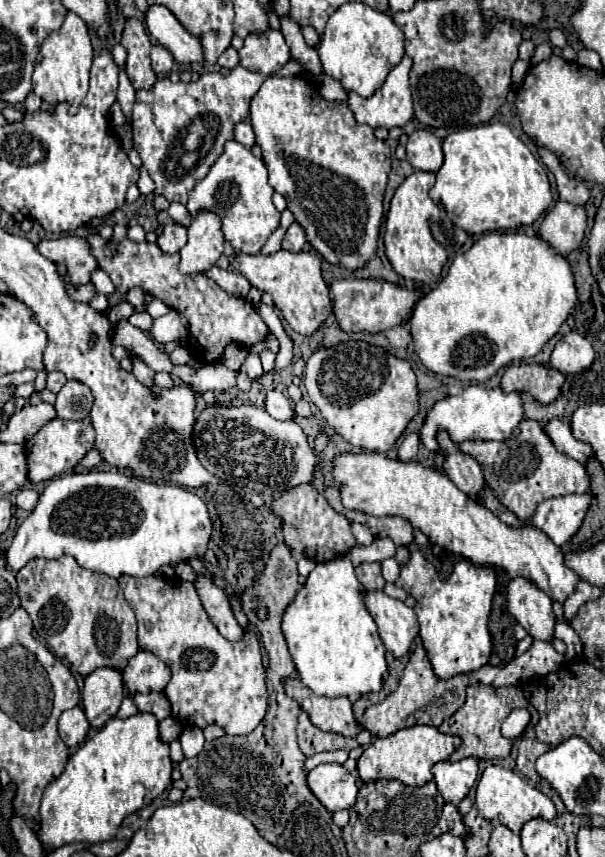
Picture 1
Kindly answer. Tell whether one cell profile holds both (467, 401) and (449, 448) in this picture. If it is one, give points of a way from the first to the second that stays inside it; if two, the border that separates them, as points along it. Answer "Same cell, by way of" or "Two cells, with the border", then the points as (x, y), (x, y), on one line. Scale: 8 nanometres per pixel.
Two cells, with the border (439, 452), (441, 448), (437, 437), (442, 432), (447, 432), (452, 442), (459, 445)

